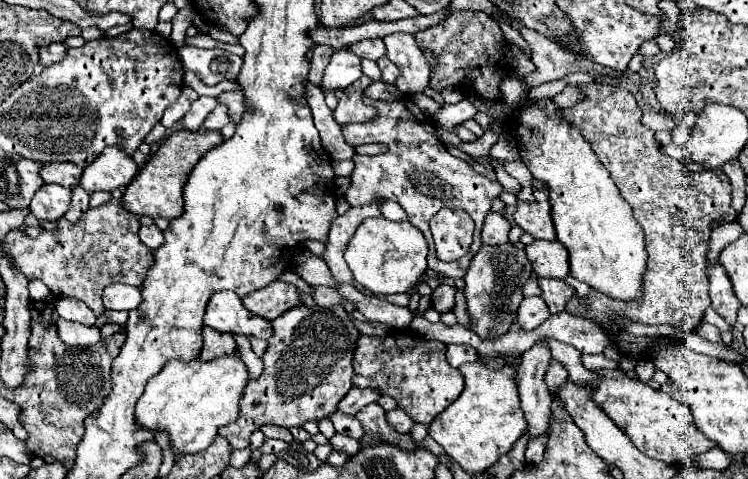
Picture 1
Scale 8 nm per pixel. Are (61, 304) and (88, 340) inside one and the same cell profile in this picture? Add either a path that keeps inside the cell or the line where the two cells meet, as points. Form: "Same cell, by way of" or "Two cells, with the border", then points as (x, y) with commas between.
Two cells, with the border (60, 317), (65, 318), (66, 320), (71, 320), (80, 324), (84, 324), (84, 326), (90, 327), (97, 325)

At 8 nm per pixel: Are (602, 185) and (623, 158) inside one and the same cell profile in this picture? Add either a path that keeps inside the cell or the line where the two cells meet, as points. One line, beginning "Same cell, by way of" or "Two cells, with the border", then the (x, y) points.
Two cells, with the border (594, 151), (594, 154), (596, 154), (598, 160), (602, 162), (604, 168), (608, 171), (609, 177), (614, 181), (621, 197), (625, 201)

